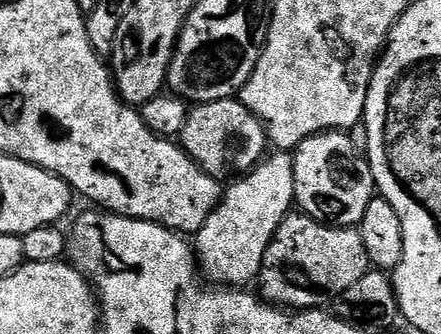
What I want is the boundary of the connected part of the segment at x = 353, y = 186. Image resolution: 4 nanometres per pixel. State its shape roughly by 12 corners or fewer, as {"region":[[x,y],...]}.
{"region":[[342,130],[292,152],[295,205],[358,228],[376,195],[370,162]]}

